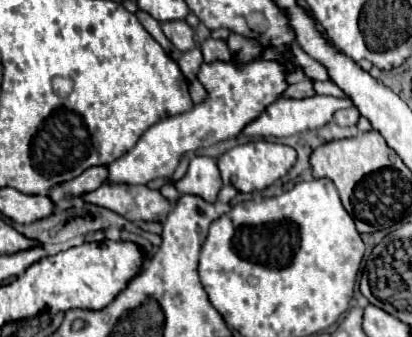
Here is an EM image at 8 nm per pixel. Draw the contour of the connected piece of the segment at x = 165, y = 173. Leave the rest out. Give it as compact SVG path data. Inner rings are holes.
M255 58L251 62L213 60L201 64L197 78L205 86L207 98L195 104L189 112L153 124L125 156L109 164L109 182L147 184L155 178L171 178L185 154L239 136L249 122L259 118L269 104L283 96L289 88L287 74L289 70L285 64L265 58Z

